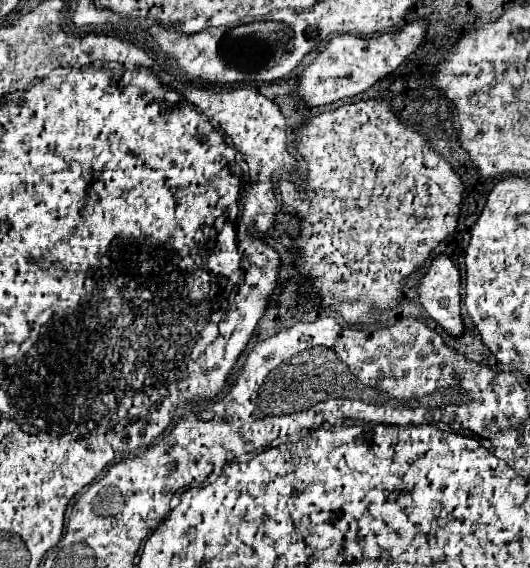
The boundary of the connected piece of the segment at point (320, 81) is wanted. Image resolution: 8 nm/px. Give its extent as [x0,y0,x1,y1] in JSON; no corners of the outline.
[298,20,426,106]

